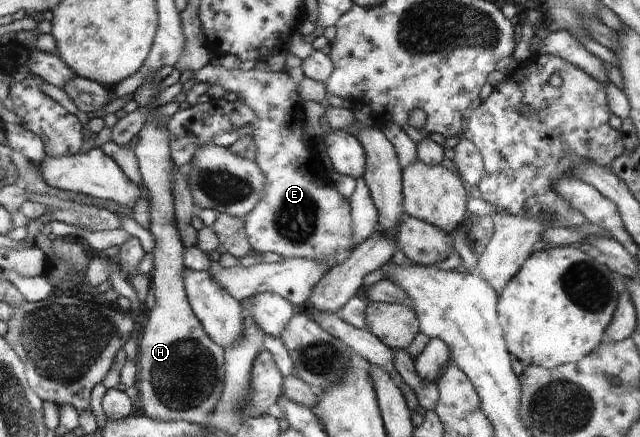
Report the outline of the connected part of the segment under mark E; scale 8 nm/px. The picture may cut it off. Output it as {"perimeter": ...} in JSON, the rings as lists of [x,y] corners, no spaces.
{"perimeter":[[[209,62],[189,76],[195,79],[198,84],[218,85],[228,92],[236,93],[240,96],[238,101],[241,101],[256,115],[256,120],[253,123],[255,144],[253,161],[262,171],[265,183],[262,198],[243,219],[244,234],[250,248],[258,254],[272,252],[285,259],[307,258],[322,261],[328,259],[330,267],[336,266],[344,255],[356,247],[354,232],[352,232],[350,200],[344,198],[331,181],[330,170],[332,166],[327,155],[327,143],[324,135],[318,137],[304,135],[307,121],[303,107],[304,102],[297,91],[298,84],[294,83],[286,71],[272,73],[268,68],[260,65],[250,71],[245,71],[240,68],[228,70]]]}

